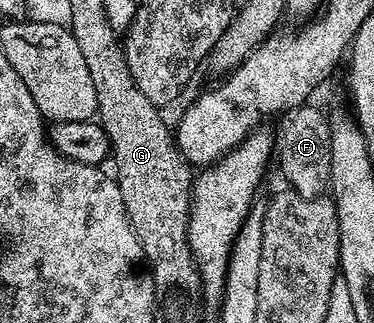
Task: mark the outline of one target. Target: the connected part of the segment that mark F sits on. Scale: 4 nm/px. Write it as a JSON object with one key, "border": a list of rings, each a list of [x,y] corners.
{"border":[[[313,104],[296,106],[279,119],[280,131],[274,134],[274,154],[287,185],[303,198],[321,197],[330,186],[330,128],[328,114]]]}

